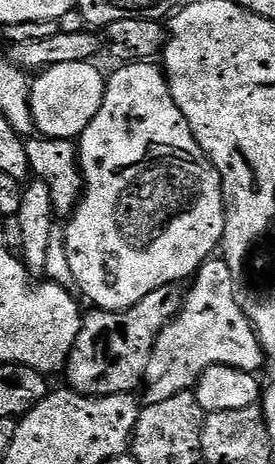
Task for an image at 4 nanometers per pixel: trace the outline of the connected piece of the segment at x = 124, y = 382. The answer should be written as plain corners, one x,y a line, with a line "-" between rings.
175,283
152,291
152,295
144,295
144,299
140,299
140,303
136,303
131,309
91,308
83,318
80,335
76,337
76,343
66,360
65,384
75,393
83,393
85,397
107,397
121,393
134,393
137,390
137,385
139,384
139,388
146,380
148,363
150,358
154,356
154,344
158,336
163,327
175,320
181,313
183,304
183,286

